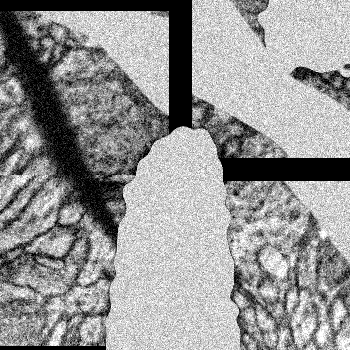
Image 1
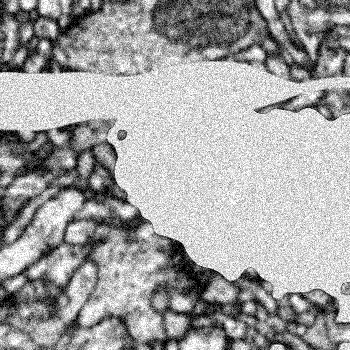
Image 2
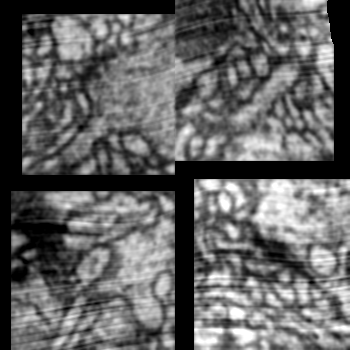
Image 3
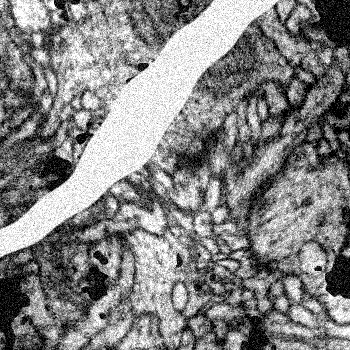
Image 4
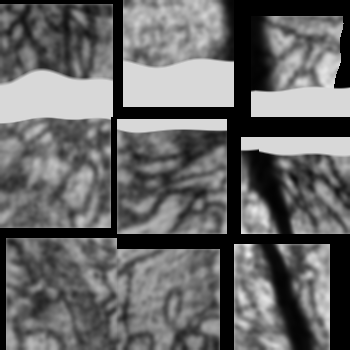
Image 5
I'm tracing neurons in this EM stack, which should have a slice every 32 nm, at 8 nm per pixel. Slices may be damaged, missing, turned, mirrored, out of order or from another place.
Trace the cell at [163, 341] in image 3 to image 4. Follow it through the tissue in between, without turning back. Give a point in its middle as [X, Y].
[186, 349]

